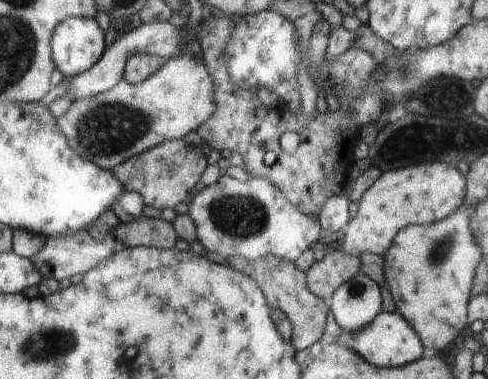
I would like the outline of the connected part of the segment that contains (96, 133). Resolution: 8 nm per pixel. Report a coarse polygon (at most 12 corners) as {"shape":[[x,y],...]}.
{"shape":[[190,52],[145,83],[76,100],[70,147],[114,171],[209,121]]}

